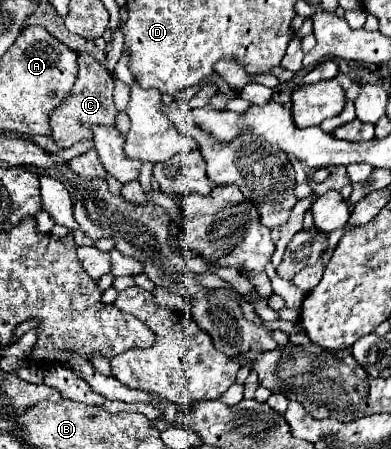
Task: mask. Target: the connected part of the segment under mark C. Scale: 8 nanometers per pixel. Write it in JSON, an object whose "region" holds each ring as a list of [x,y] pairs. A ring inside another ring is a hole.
{"region":[[[78,54],[78,76],[76,84],[72,88],[70,98],[58,106],[50,114],[50,126],[52,126],[52,138],[58,142],[62,148],[70,148],[76,142],[92,140],[92,126],[114,126],[118,110],[112,102],[112,90],[114,90],[114,78],[106,72],[102,64],[98,64],[92,56]]]}

